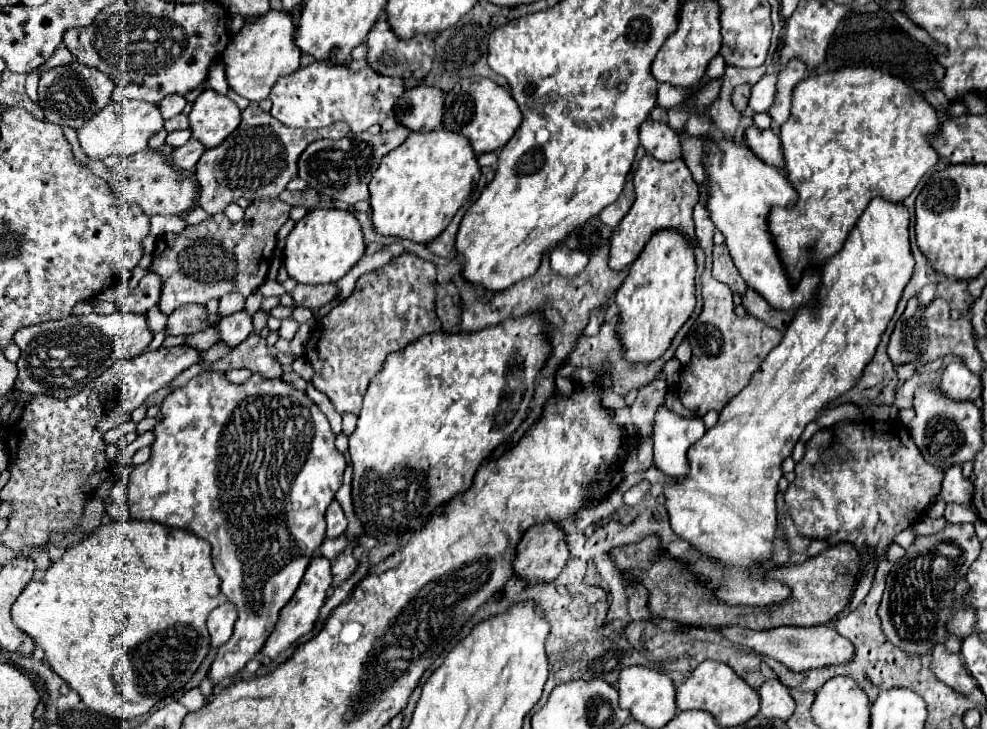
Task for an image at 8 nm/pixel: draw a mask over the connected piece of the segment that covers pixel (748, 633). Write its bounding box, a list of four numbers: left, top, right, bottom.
[722,624,854,672]

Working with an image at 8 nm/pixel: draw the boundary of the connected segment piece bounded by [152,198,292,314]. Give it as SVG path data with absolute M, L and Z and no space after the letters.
M276 198L276 202L252 202L246 208L244 220L232 224L224 214L214 214L206 222L190 226L184 234L164 234L156 240L154 250L154 262L152 268L160 270L160 276L164 278L164 294L160 296L160 310L164 314L172 314L176 308L184 304L206 304L210 298L222 298L224 294L236 290L244 296L252 294L264 280L270 268L270 262L274 258L276 248L276 232L284 226L284 222L290 218L290 204L284 204Z

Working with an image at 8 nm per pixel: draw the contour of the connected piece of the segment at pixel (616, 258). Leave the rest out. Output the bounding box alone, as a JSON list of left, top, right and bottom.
[610,154,700,270]

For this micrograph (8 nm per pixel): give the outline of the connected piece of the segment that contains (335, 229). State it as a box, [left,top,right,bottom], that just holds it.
[284,208,366,284]

